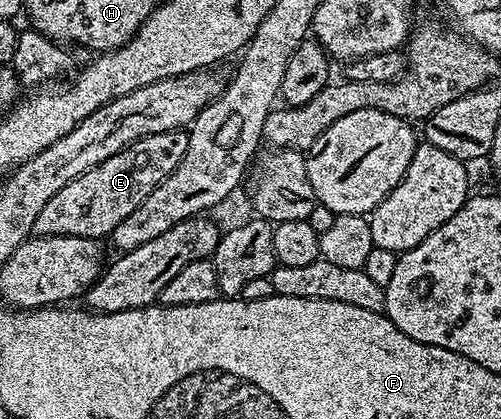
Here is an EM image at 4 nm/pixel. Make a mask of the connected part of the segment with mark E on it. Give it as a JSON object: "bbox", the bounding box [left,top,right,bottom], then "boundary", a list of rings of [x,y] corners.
{"bbox":[33,130,188,239],"boundary":[[[185,130],[162,131],[158,135],[143,137],[127,145],[118,155],[110,155],[98,167],[90,167],[78,179],[66,183],[46,207],[34,219],[33,234],[37,237],[46,235],[74,235],[75,237],[95,237],[97,239],[107,238],[182,163],[182,155],[186,155],[186,143],[188,134]]]}

